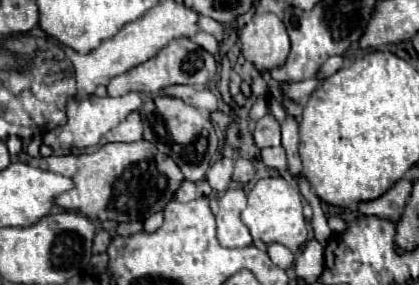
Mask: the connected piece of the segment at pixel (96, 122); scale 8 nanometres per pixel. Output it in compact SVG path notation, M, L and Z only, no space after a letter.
M129 92L125 96L119 98L99 98L99 96L89 96L85 100L69 100L67 102L67 122L55 130L49 130L43 136L43 142L51 148L63 148L63 146L77 146L77 148L87 148L87 146L95 146L99 144L99 140L113 130L121 120L127 118L127 114L135 112L141 108L141 96L137 92Z

